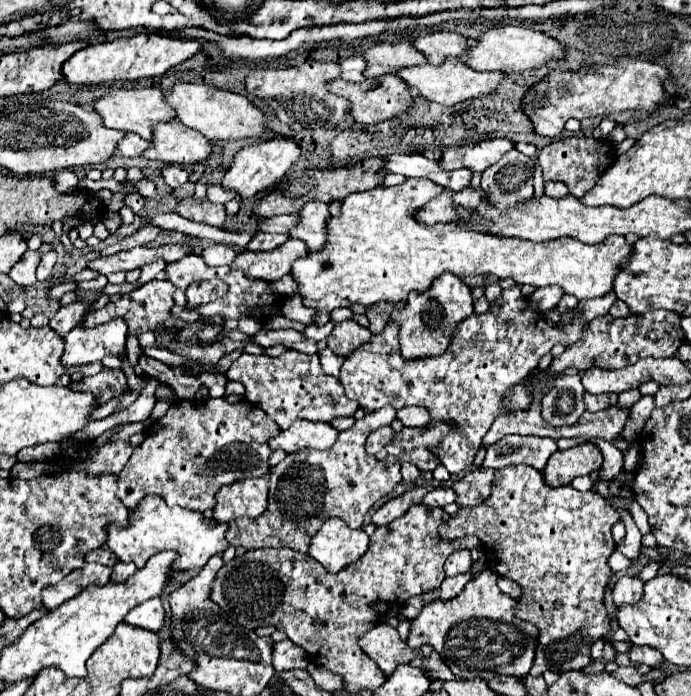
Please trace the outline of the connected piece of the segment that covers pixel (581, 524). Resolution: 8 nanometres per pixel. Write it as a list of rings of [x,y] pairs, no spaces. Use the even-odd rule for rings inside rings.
[[[510,465],[498,469],[492,485],[494,487],[488,501],[476,507],[462,507],[440,525],[438,533],[448,541],[464,535],[478,537],[488,569],[516,581],[522,587],[522,597],[516,601],[516,617],[538,627],[538,647],[530,675],[538,677],[544,671],[564,673],[586,667],[592,661],[592,643],[610,635],[610,619],[606,615],[602,597],[612,575],[606,561],[616,547],[610,529],[620,519],[618,513],[596,491],[582,493],[572,485],[556,489],[548,487],[542,479],[542,473],[528,465]]]

